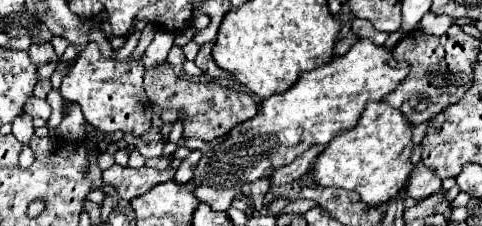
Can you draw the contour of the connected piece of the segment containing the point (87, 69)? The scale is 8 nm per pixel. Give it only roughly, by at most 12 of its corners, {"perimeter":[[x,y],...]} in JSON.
{"perimeter":[[90,42],[60,94],[94,128],[136,138],[152,126],[142,62]]}

